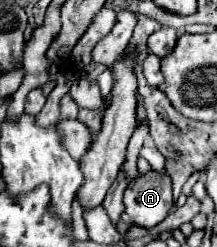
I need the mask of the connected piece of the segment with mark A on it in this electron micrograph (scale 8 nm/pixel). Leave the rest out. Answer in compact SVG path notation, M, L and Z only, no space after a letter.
M157 171L139 175L127 185L123 203L133 225L153 229L169 215L173 207L169 175Z

